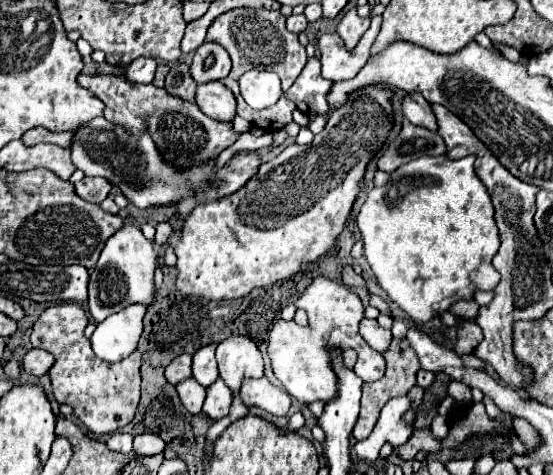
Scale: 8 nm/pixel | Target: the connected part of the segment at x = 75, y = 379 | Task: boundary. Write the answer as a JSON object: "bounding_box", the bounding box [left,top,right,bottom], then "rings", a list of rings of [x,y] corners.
{"bounding_box":[30,304,140,434],"rings":[[[58,304],[46,308],[36,320],[30,342],[34,348],[50,352],[56,362],[50,368],[52,392],[60,404],[70,404],[74,414],[94,434],[110,434],[130,424],[140,400],[140,352],[132,352],[128,358],[108,364],[94,356],[90,340],[84,336],[88,324],[86,312],[78,304]]]}

